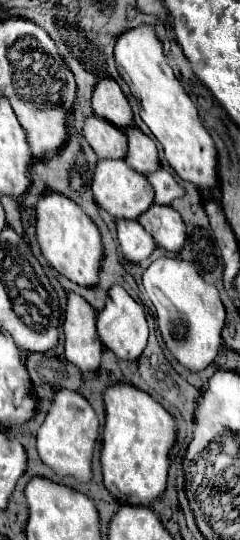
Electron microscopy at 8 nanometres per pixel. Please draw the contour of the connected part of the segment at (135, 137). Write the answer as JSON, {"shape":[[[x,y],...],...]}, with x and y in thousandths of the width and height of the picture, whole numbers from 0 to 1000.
{"shape":[[[529,235],[521,250],[529,250],[529,261],[538,261],[538,280],[529,280],[529,291],[521,291],[529,306],[554,309],[579,320],[646,317],[663,309],[646,265],[579,235]]]}

